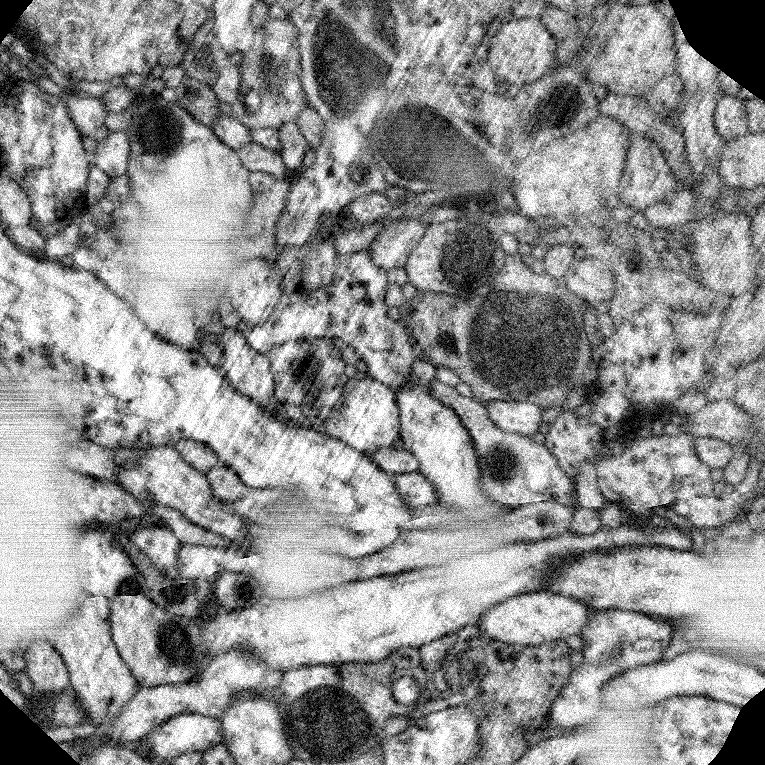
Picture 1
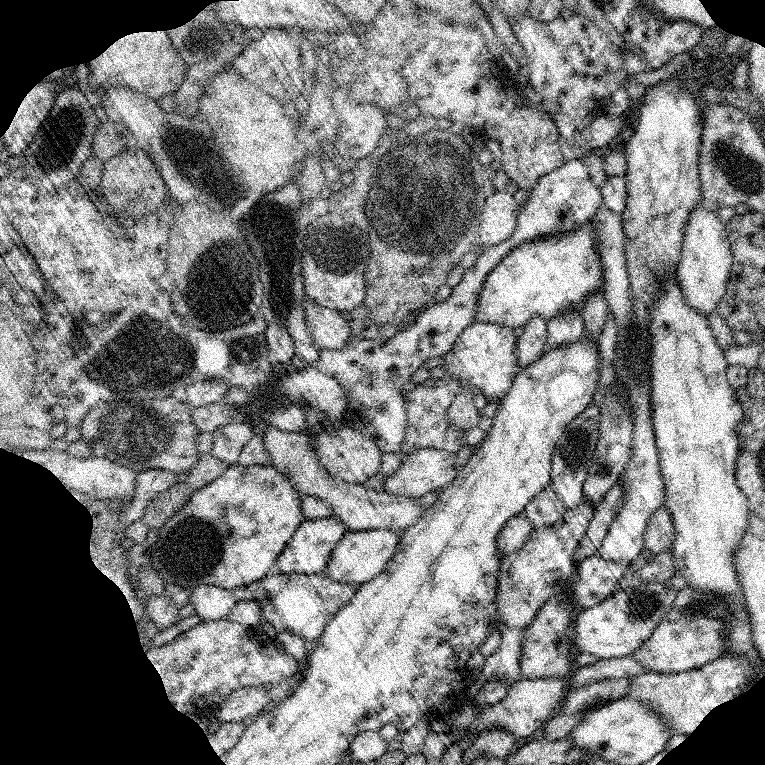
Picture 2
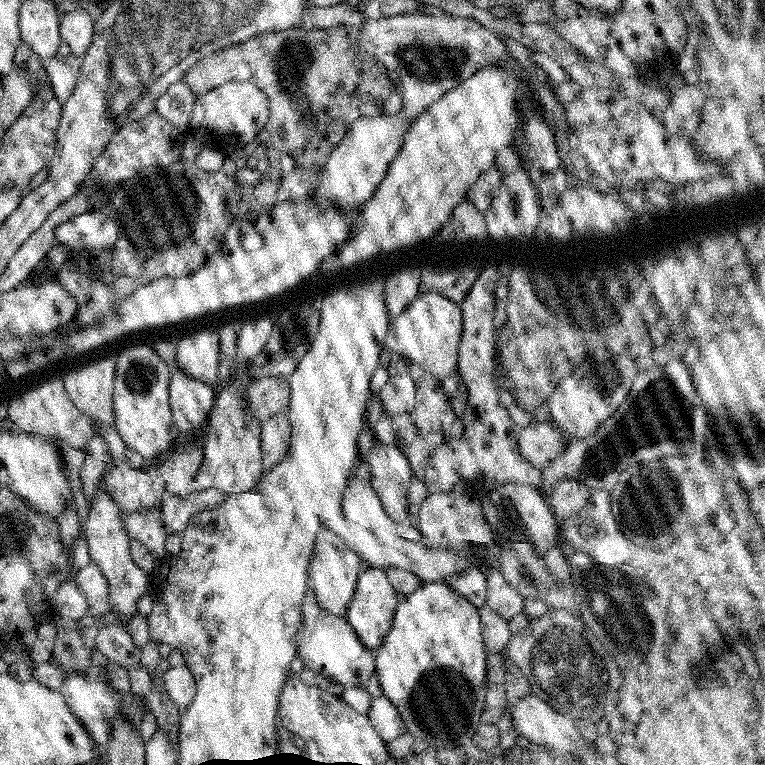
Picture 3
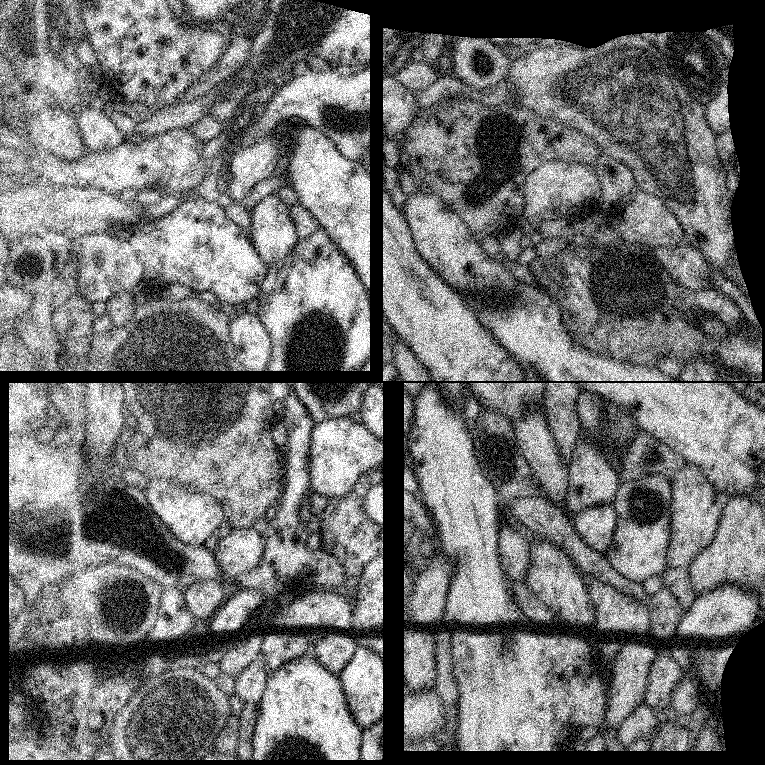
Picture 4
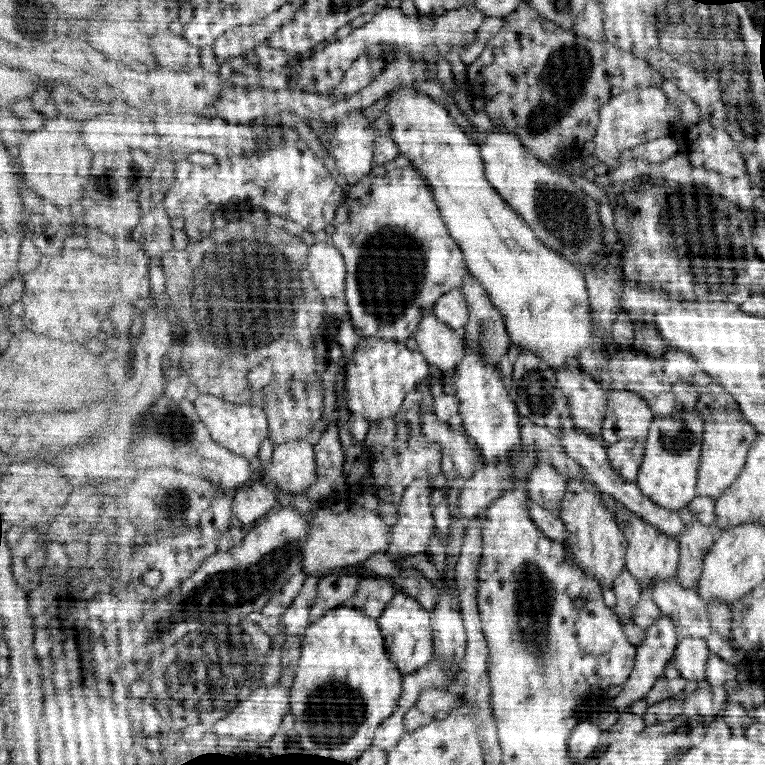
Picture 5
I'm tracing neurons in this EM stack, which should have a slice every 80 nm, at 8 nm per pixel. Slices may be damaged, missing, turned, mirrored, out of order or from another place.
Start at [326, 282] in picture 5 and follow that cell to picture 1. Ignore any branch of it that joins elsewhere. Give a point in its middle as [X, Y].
[522, 419]

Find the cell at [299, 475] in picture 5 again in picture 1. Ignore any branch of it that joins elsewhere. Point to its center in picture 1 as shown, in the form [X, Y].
[388, 251]

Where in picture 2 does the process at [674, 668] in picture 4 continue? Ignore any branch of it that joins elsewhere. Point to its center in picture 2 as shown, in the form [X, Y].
[497, 746]

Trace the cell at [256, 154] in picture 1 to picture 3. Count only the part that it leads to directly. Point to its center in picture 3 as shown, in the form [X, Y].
[499, 597]

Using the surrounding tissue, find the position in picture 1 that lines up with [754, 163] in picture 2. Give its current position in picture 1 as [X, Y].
[619, 664]

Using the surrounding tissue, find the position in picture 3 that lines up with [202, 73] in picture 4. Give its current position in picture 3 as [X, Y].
[584, 33]

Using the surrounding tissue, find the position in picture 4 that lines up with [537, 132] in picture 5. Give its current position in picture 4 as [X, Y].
[469, 206]

